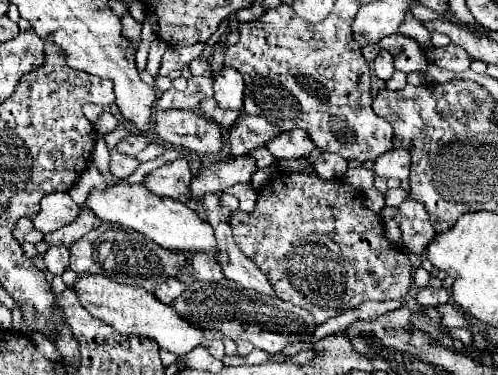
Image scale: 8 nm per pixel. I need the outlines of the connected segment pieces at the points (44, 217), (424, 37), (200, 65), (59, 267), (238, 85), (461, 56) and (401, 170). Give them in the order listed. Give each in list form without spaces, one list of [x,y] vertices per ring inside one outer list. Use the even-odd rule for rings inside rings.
[[[50,193],[42,199],[42,209],[32,219],[36,229],[42,233],[52,233],[68,223],[72,223],[80,213],[80,207],[72,201],[68,193]]]
[[[408,11],[406,13],[406,17],[404,17],[404,21],[402,21],[402,25],[400,25],[400,29],[398,29],[398,33],[400,35],[404,35],[404,37],[410,37],[410,39],[414,39],[424,51],[426,49],[432,49],[434,45],[432,45],[432,41],[430,41],[430,31]]]
[[[202,57],[194,59],[194,61],[192,61],[188,67],[190,67],[192,75],[208,75],[208,77],[210,77],[210,73],[212,73],[212,69],[210,69],[210,63],[208,63],[206,59],[202,59]]]
[[[52,247],[44,255],[44,265],[52,275],[62,275],[68,269],[68,249],[64,247]]]
[[[224,67],[214,77],[214,99],[222,109],[242,111],[244,101],[244,81],[240,73],[232,67]]]
[[[450,43],[448,47],[436,47],[436,63],[442,69],[448,69],[452,73],[466,71],[474,59],[460,47]]]
[[[390,149],[374,161],[374,173],[404,181],[410,173],[410,153],[406,149]]]

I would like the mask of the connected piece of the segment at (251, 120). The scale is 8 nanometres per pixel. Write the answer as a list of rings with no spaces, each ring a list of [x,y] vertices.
[[[244,115],[240,117],[238,125],[228,131],[230,151],[232,155],[248,155],[258,147],[266,147],[266,143],[280,133],[282,131],[268,119],[256,115]]]

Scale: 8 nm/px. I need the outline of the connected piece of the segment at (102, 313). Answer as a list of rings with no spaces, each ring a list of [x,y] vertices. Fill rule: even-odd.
[[[92,275],[92,277],[80,277],[74,285],[76,293],[80,295],[80,303],[88,309],[88,313],[108,325],[112,325],[120,333],[144,333],[150,335],[160,349],[172,351],[178,357],[184,353],[190,353],[198,345],[204,343],[204,331],[186,319],[180,317],[172,305],[164,305],[158,301],[152,293],[132,287],[132,285],[120,285],[116,281],[106,279],[104,275]]]

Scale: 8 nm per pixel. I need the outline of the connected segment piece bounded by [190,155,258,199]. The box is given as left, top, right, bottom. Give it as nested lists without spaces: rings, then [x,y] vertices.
[[[230,157],[226,161],[216,161],[214,165],[202,169],[198,177],[192,179],[190,191],[196,199],[204,197],[206,193],[220,193],[236,183],[250,183],[252,175],[256,173],[254,157]]]

